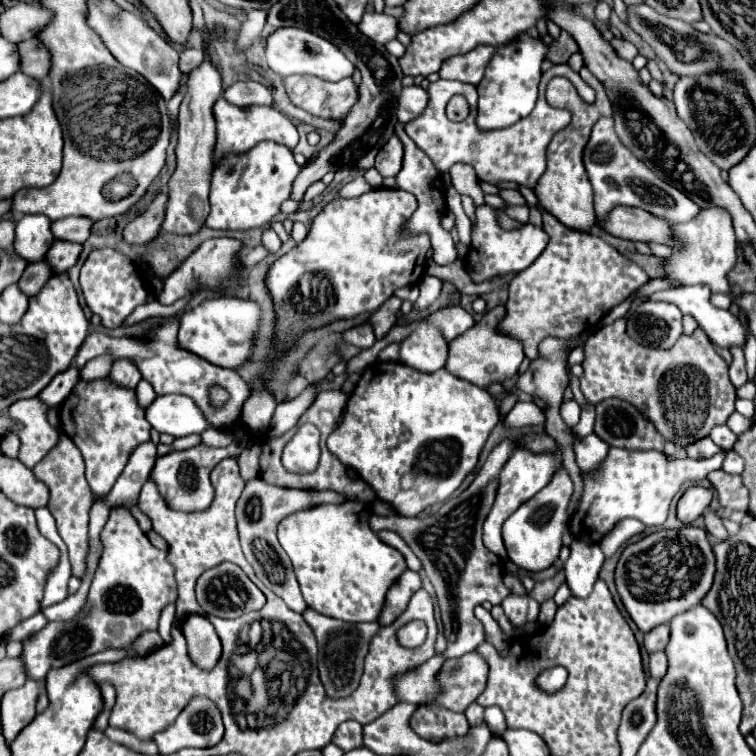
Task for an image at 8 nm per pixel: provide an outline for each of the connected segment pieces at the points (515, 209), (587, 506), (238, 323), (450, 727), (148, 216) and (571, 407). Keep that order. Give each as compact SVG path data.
M508 206L504 208L504 212L516 222L522 222L522 224L528 222L528 206Z
M611 446L600 468L592 472L580 472L584 488L578 500L578 508L570 517L568 528L576 540L598 544L604 538L604 534L608 534L612 526L624 516L634 516L648 528L662 526L668 516L670 500L680 490L680 486L688 480L706 478L708 472L718 470L722 466L722 460L724 452L718 452L716 456L706 460L670 460L664 452L656 450L630 452Z
M236 296L206 298L192 310L182 314L178 330L178 348L188 350L216 366L238 368L252 352L252 336L258 328L260 310L252 300L242 300Z
M418 706L410 718L410 728L426 740L442 742L446 738L458 738L470 734L470 726L464 714L448 712L446 708Z
M158 194L144 214L140 214L132 222L128 222L124 232L122 232L124 242L134 244L134 246L148 244L152 240L152 236L158 234L158 228L160 228L162 220L164 220L166 200L168 200L166 194Z
M564 400L562 402L562 408L560 408L560 414L562 414L562 420L574 428L578 424L578 418L580 418L580 406L576 400Z

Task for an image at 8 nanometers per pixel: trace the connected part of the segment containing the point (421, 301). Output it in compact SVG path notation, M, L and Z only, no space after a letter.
M424 274L424 276L420 278L420 284L418 284L418 286L420 286L420 296L418 296L418 300L414 302L414 308L416 308L416 310L426 310L441 294L442 282L434 276Z

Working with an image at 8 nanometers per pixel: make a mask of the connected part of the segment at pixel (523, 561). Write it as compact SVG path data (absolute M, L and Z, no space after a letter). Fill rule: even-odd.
M564 472L564 476L554 476L552 482L542 488L534 498L524 502L506 522L504 522L504 544L508 550L508 558L518 568L528 568L532 572L548 568L562 548L562 534L566 530L568 522L568 504L573 494L573 482ZM546 494L552 494L550 498L544 498Z

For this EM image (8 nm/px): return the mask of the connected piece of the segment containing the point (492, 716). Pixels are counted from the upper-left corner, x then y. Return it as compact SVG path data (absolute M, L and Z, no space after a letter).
M498 706L486 708L486 712L484 712L484 722L486 722L486 726L490 728L492 736L502 736L504 730L506 730L506 720L504 720L504 714L502 714L502 710L500 710Z

